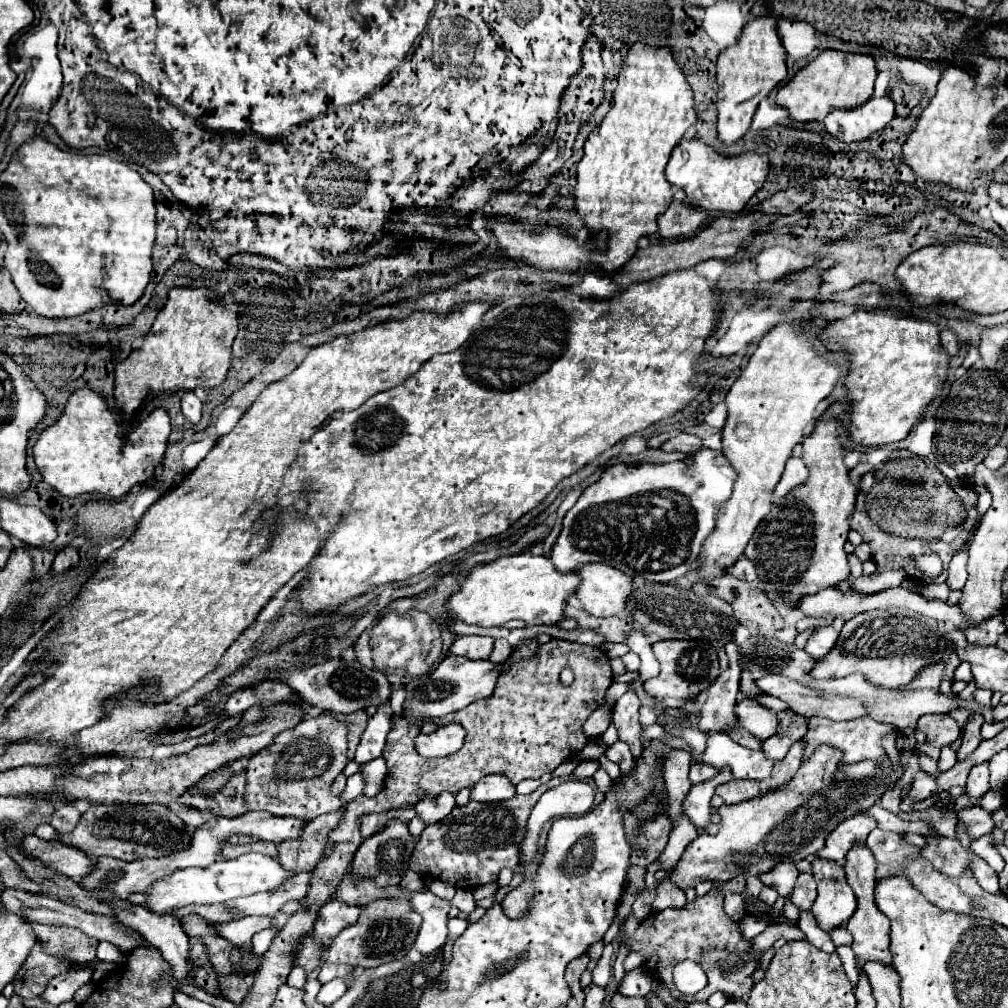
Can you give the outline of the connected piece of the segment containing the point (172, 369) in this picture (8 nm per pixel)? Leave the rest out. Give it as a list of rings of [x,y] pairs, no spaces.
[[[172,287],[168,291],[166,305],[154,319],[152,329],[144,335],[142,347],[132,351],[124,361],[116,367],[116,405],[124,411],[126,419],[134,415],[134,411],[142,405],[146,395],[158,393],[172,393],[180,389],[194,389],[194,387],[216,387],[226,381],[226,373],[232,363],[232,343],[238,335],[238,319],[240,319],[240,303],[234,299],[224,301],[210,301],[192,287]]]

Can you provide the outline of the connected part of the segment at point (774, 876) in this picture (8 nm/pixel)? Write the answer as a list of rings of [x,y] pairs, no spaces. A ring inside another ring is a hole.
[[[780,861],[778,865],[774,865],[770,871],[760,875],[760,881],[768,887],[774,887],[778,891],[778,895],[788,897],[794,889],[798,877],[798,869],[792,861]]]

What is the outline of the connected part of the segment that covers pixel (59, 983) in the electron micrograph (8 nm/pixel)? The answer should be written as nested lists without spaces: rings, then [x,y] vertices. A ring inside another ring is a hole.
[[[70,969],[64,975],[58,975],[56,979],[52,979],[46,987],[46,991],[42,993],[42,999],[54,1007],[58,1007],[64,1001],[70,1001],[74,997],[74,991],[88,983],[92,979],[92,969],[82,969],[82,971],[74,971]]]

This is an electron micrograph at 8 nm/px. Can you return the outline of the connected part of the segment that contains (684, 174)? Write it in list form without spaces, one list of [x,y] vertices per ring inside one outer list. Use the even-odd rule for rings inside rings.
[[[692,137],[692,139],[682,139],[674,147],[666,167],[666,179],[672,185],[682,187],[688,197],[686,203],[694,207],[700,207],[706,211],[740,213],[746,207],[748,199],[764,185],[768,171],[770,171],[768,155],[746,151],[736,157],[726,157],[714,151],[698,137]]]

